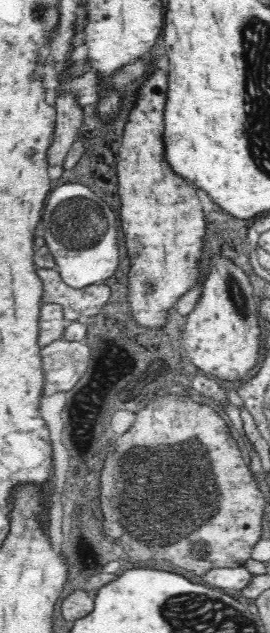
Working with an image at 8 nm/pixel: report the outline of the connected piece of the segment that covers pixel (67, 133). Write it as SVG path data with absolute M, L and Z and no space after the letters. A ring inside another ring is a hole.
M73 93L58 94L55 101L55 130L49 146L49 164L62 166L65 157L78 136L77 130L83 124L83 107L77 103Z

